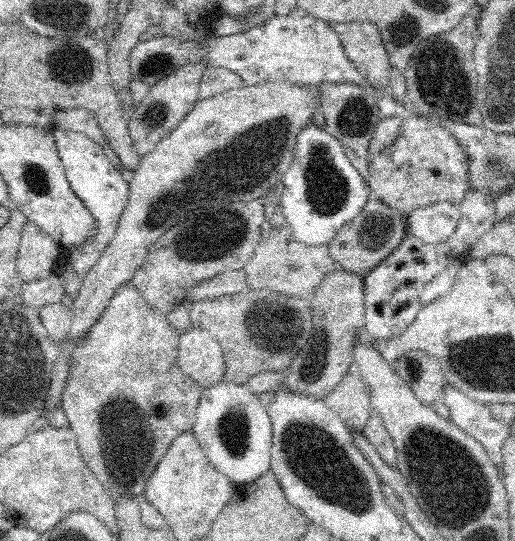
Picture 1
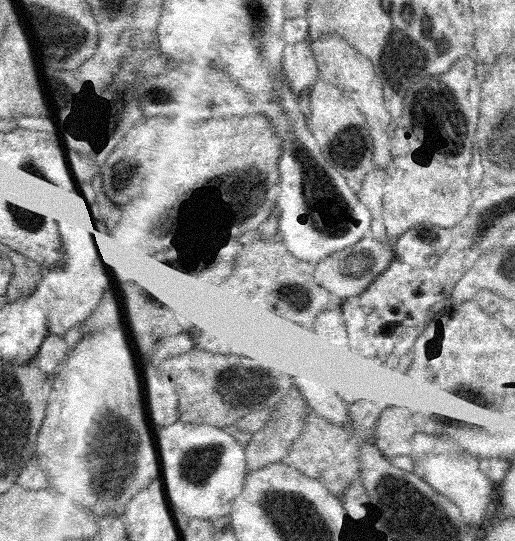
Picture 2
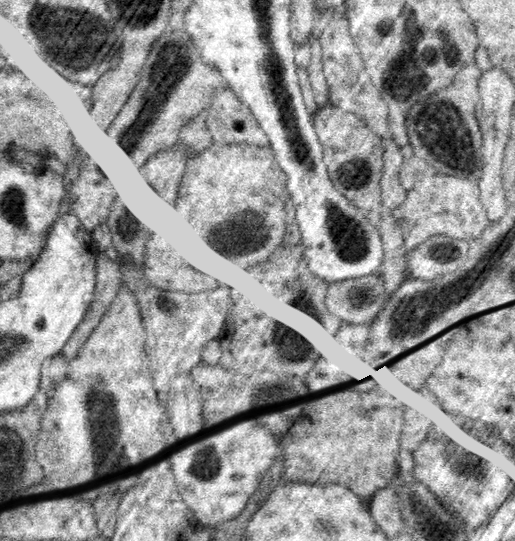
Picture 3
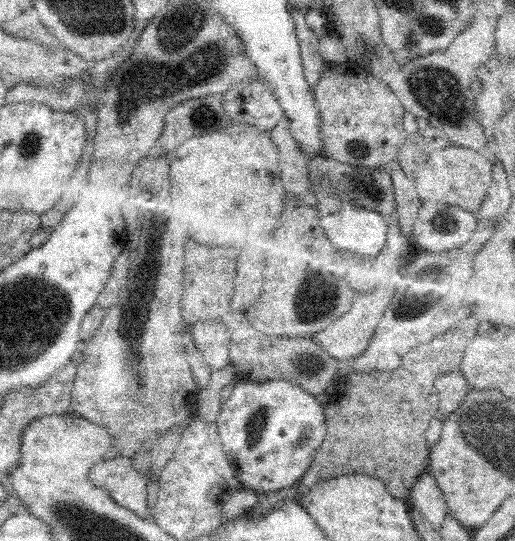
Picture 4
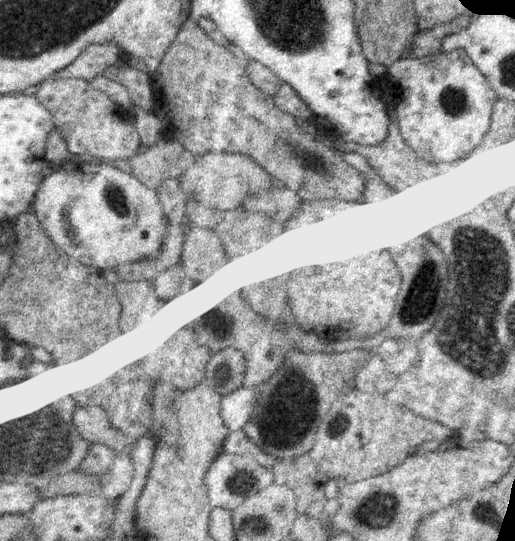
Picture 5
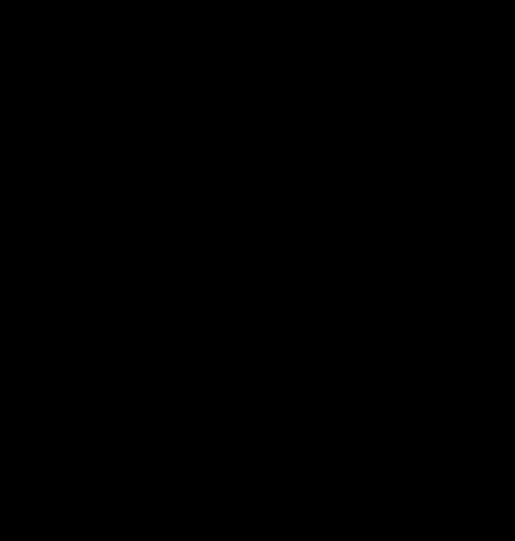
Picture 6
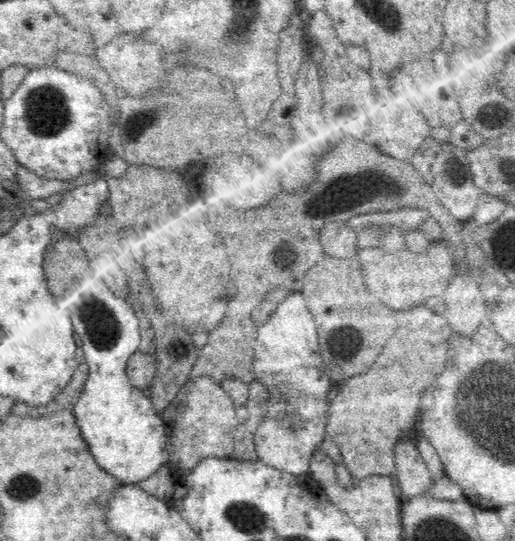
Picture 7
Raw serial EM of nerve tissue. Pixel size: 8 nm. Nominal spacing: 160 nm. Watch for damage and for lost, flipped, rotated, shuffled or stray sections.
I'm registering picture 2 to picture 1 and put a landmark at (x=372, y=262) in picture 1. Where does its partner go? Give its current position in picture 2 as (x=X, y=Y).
(x=359, y=285)

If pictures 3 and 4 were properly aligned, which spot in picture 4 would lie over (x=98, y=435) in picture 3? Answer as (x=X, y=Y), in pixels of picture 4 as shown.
(x=127, y=383)

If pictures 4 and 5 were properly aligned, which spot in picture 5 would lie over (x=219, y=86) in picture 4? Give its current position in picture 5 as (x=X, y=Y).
(x=448, y=326)

